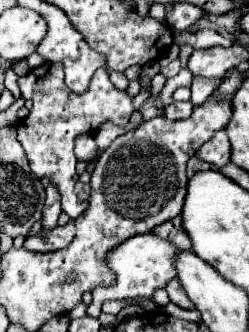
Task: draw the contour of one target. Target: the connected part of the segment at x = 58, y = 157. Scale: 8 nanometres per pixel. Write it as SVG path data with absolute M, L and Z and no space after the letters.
M45 63L29 71L25 77L19 77L19 87L23 99L33 101L33 109L17 127L19 143L27 153L29 167L37 177L49 177L51 183L59 187L63 211L69 217L77 219L87 209L87 201L79 201L73 191L75 185L73 177L77 165L77 157L73 153L73 141L81 133L95 133L99 125L103 125L105 121L113 121L115 125L127 125L129 115L133 113L131 105L133 99L125 91L113 87L107 69L99 69L93 75L87 93L83 95L71 93L71 89L63 81L63 65L57 63Z

